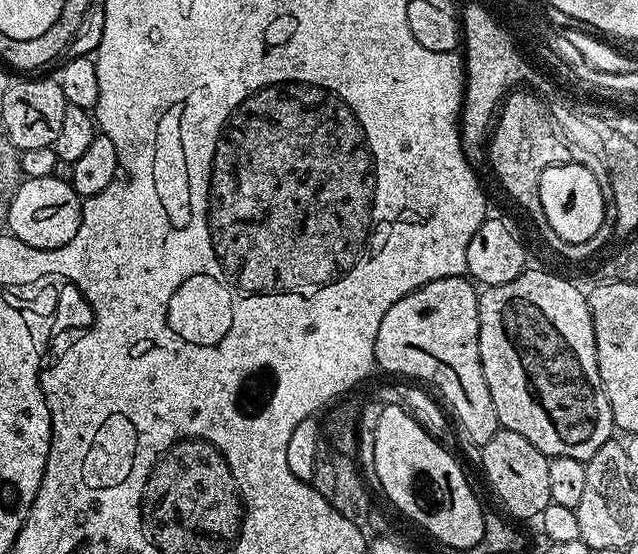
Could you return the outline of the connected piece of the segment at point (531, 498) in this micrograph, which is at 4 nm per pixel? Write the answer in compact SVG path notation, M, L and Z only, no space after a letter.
M502 428L481 448L481 454L487 478L509 510L508 515L536 519L551 502L547 456L517 432Z

